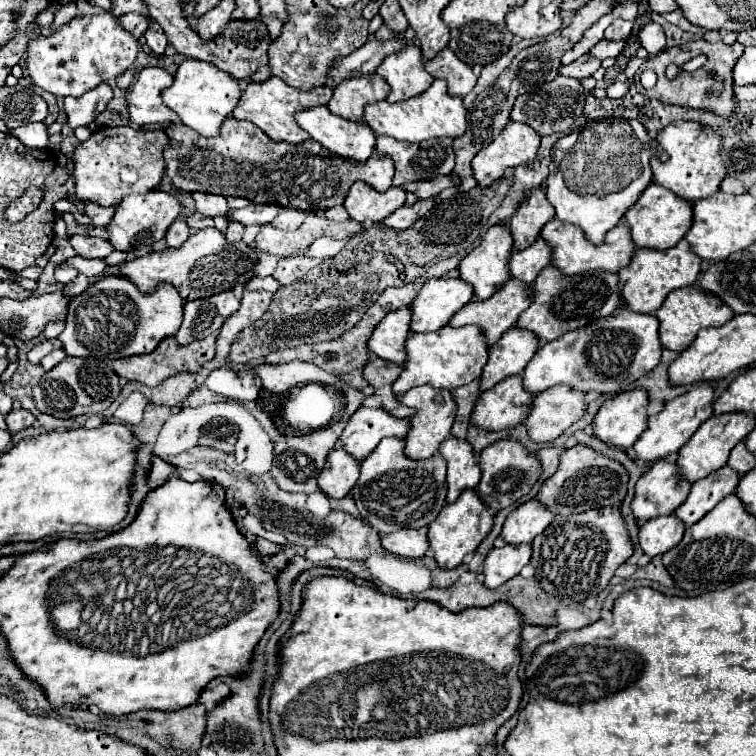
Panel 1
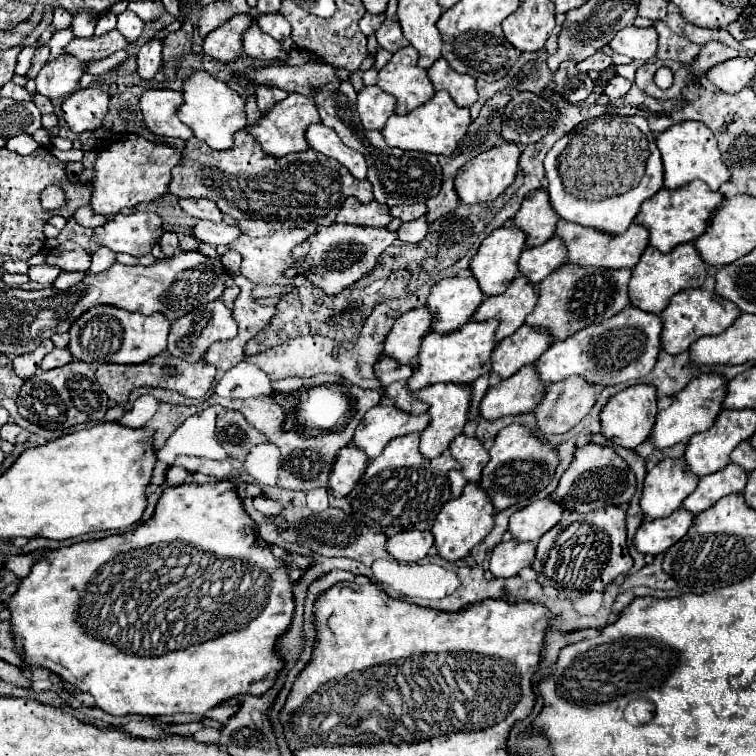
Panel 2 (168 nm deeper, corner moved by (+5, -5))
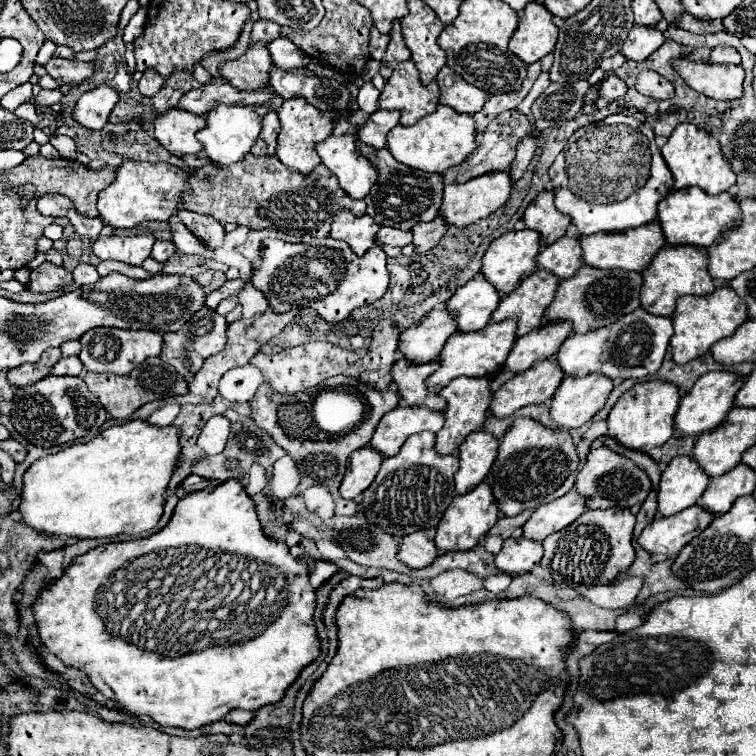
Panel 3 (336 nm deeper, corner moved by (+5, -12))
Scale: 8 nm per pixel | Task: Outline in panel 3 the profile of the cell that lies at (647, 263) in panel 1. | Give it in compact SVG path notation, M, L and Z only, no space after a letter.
M663 246L649 268L643 270L643 286L641 286L641 306L655 316L671 316L675 310L675 302L679 296L695 294L705 296L715 290L713 278L707 268L707 248L697 246Z

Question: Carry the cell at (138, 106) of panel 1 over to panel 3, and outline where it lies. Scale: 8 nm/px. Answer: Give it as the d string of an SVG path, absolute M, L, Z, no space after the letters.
M171 108L169 112L155 118L157 142L175 156L201 152L203 144L195 138L195 134L203 128L205 128L203 116L193 116L191 112L177 108Z

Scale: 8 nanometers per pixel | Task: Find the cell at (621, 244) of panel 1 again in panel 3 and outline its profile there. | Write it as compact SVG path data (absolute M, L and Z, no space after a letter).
M659 222L643 224L641 228L629 228L627 232L607 232L607 234L593 234L581 236L581 248L585 264L593 268L623 268L623 270L645 270L653 256L667 244L665 234Z

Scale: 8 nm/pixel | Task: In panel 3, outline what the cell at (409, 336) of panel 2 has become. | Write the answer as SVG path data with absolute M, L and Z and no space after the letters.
M431 310L417 326L401 334L399 356L417 364L433 362L439 358L445 340L457 332L455 318L445 310Z

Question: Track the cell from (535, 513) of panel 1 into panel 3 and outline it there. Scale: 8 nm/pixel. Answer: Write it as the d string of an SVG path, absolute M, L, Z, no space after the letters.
M577 490L539 506L523 526L523 534L531 540L545 540L549 534L567 528L587 510L587 500Z

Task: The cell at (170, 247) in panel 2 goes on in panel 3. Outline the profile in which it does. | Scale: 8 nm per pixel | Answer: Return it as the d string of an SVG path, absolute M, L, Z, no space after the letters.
M155 242L153 244L153 252L151 252L151 258L157 260L157 262L167 262L171 256L175 254L175 248L173 248L173 242Z

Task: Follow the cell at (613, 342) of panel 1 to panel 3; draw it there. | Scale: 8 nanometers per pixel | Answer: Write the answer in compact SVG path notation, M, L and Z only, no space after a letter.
M637 308L635 312L621 316L605 328L593 330L589 334L571 334L559 348L557 362L565 376L587 376L591 372L601 372L613 380L641 380L657 374L671 336L671 316L653 316L643 308Z

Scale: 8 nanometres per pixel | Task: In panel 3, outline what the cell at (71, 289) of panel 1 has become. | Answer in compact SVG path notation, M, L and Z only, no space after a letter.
M79 264L79 266L73 270L73 276L75 276L75 284L77 284L77 286L93 284L95 280L101 278L91 264Z

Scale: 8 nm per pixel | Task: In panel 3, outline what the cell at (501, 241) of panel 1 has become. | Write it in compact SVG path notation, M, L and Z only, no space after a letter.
M529 228L519 230L519 232L507 232L501 238L493 240L489 250L485 252L485 256L483 256L483 274L501 292L501 296L511 294L527 274L535 272L535 268L537 268L535 256L539 254L539 250L541 250L539 232L529 230Z

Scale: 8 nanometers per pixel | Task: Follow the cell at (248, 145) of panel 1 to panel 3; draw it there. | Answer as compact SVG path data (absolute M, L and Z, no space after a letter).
M247 156L245 160L233 164L233 166L217 166L217 164L207 164L203 168L197 168L193 176L189 176L189 186L191 194L183 198L183 208L199 214L209 214L217 222L227 224L235 222L241 226L247 226L251 230L281 230L281 232L291 232L291 236L303 238L303 236L315 236L315 238L325 238L329 236L329 222L337 208L347 208L355 216L365 214L365 202L363 200L353 200L341 192L341 186L337 184L337 176L329 172L323 164L319 164L311 174L301 174L295 168L289 168L281 164L277 156Z

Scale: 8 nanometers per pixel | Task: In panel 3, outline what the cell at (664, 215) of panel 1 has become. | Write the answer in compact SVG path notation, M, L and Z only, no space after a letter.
M701 188L673 190L661 202L661 212L659 212L659 222L667 238L667 244L691 244L691 246L703 246L703 248L709 248L727 230L737 228L737 224L741 224L741 218L743 216L741 216L739 202L729 192L711 196L701 192Z

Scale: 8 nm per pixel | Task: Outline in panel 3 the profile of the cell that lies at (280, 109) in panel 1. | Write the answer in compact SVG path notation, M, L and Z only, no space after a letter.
M289 98L285 104L277 110L281 132L279 132L279 144L277 144L277 158L301 174L309 174L317 164L321 164L321 158L315 152L315 144L323 142L333 132L333 112L321 112L313 104L301 98Z

